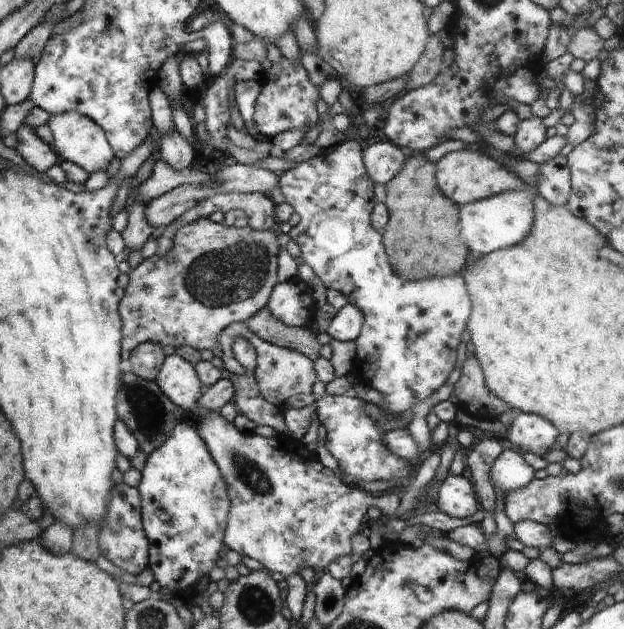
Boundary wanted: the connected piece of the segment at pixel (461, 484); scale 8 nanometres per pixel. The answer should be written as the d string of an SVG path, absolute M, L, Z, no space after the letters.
M466 474L447 476L438 488L435 501L438 510L447 516L466 519L478 512L478 502L474 486Z

